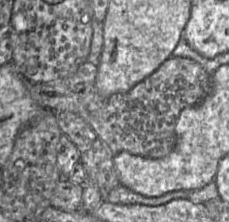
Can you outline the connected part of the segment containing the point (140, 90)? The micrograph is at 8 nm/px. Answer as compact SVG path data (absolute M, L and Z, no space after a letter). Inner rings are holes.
M170 57L156 71L129 91L103 97L96 88L97 69L98 66L85 62L69 77L43 83L32 83L26 80L26 86L32 99L40 107L54 112L68 111L82 117L100 139L108 145L114 155L121 151L127 151L152 159L167 156L176 144L175 126L180 112L184 108L200 103L211 88L211 75L199 63L188 58Z

